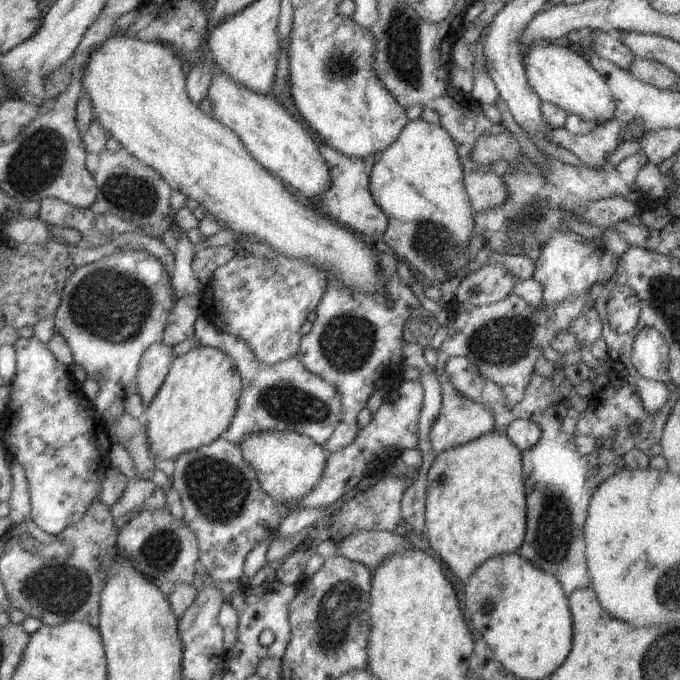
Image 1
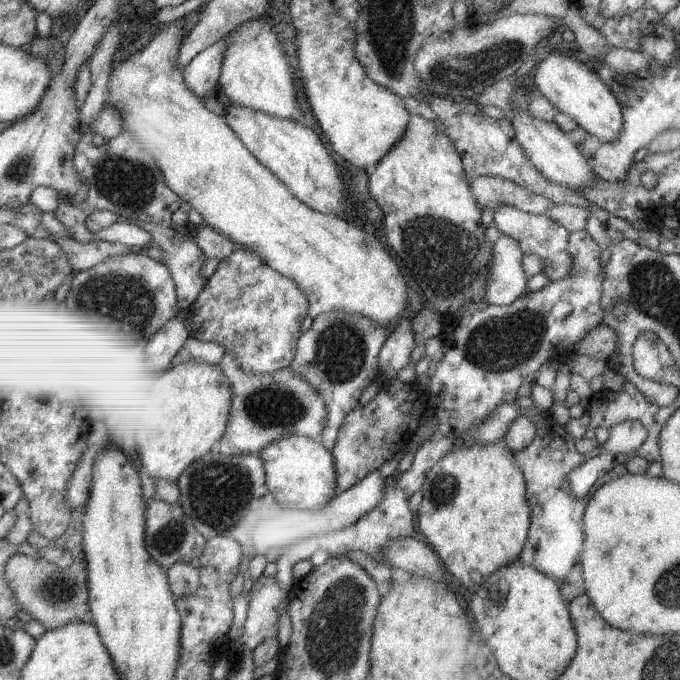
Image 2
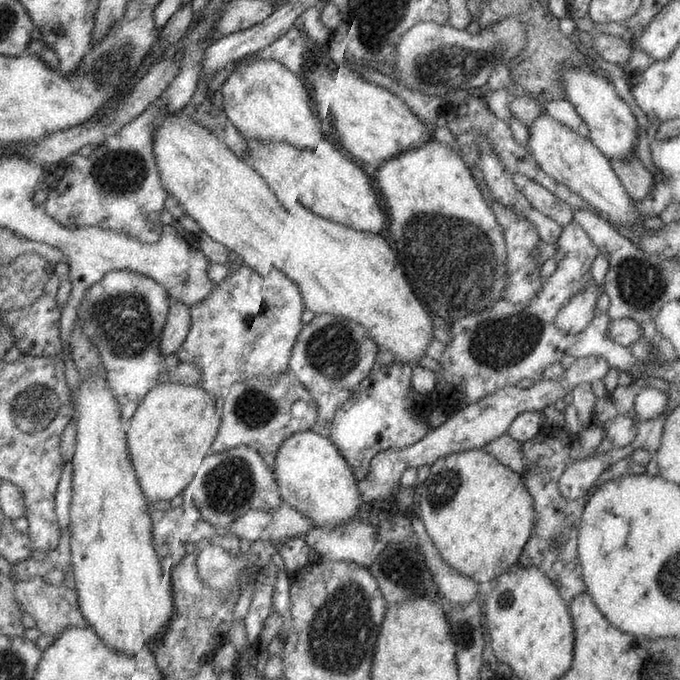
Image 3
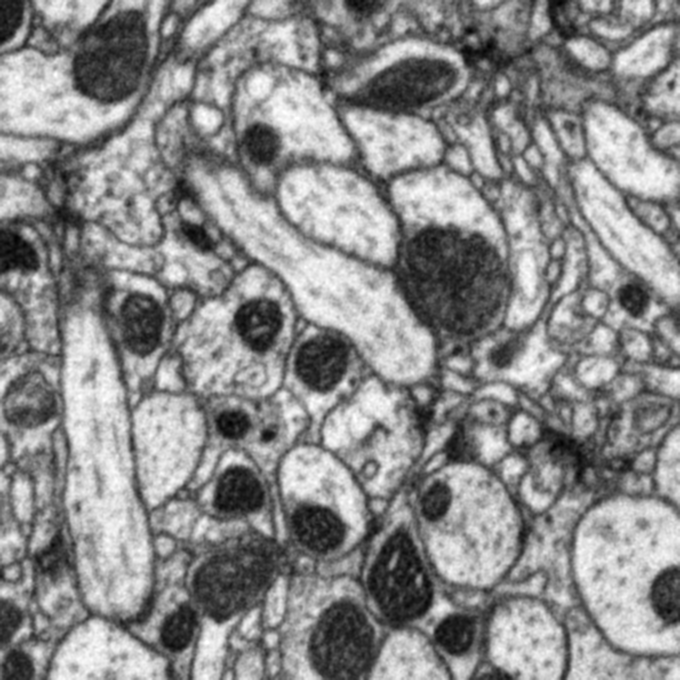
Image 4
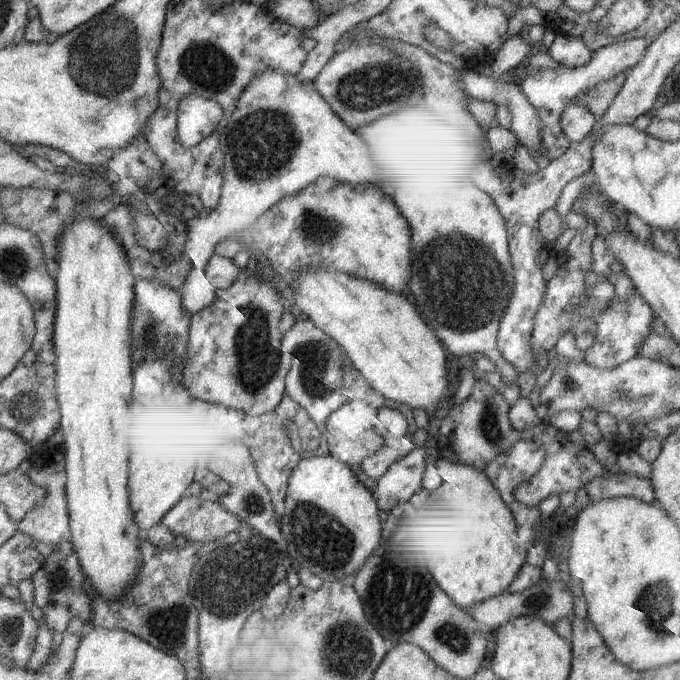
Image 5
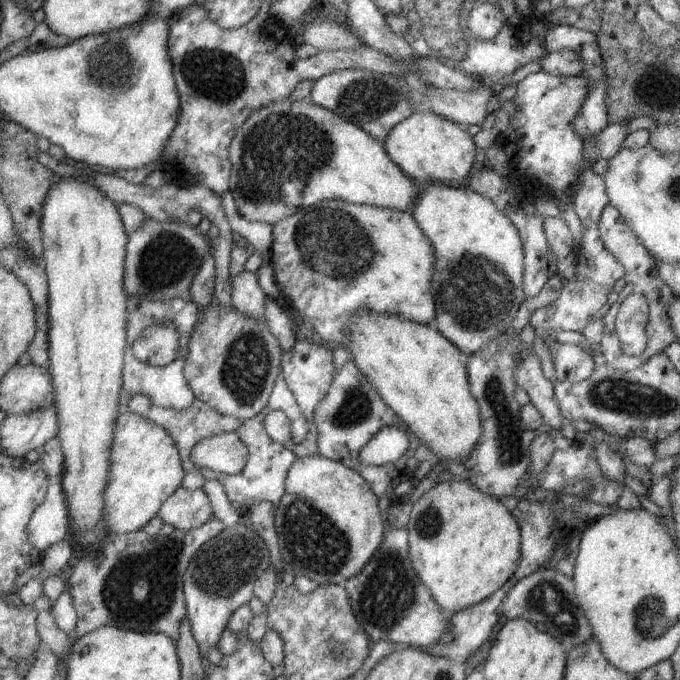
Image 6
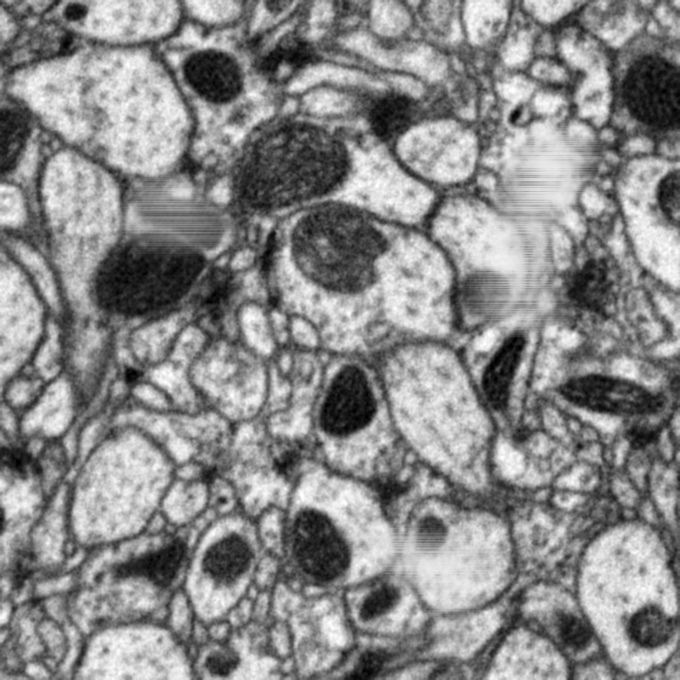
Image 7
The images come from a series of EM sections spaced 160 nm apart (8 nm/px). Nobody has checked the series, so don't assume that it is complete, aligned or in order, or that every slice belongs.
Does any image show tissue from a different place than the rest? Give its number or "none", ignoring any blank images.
none

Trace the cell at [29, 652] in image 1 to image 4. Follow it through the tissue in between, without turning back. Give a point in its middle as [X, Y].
[103, 679]

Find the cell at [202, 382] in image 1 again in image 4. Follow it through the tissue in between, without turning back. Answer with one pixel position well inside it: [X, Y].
[169, 430]

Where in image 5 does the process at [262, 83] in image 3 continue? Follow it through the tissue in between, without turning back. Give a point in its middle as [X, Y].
[283, 135]

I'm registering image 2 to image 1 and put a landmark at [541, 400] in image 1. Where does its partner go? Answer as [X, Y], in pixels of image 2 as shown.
[541, 400]

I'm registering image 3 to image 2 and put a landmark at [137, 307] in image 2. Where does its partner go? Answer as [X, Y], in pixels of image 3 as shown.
[135, 315]

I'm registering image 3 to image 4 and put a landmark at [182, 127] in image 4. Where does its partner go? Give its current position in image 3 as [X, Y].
[180, 135]

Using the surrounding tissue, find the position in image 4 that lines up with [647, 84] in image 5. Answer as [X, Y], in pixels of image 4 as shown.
[653, 89]

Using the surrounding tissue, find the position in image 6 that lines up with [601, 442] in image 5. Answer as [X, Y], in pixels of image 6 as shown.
[607, 447]

